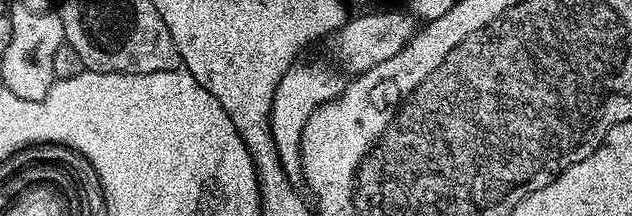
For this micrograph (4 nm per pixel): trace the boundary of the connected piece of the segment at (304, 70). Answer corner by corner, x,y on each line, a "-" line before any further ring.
295,62
294,66
289,67
284,73
284,77
276,89
276,97
270,114
270,128
278,146
278,152
287,175
291,177
297,176
302,170
300,141
311,113
322,103
335,99
344,90
344,79
341,79
343,76
333,66
330,68
325,67
322,63
302,62

